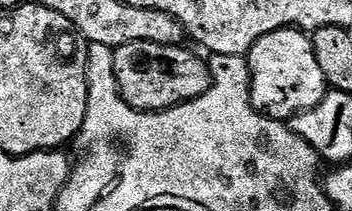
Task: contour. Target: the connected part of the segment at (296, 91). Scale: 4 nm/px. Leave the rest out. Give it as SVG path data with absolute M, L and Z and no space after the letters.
M286 27L269 33L253 45L245 58L251 70L251 104L268 119L290 121L295 115L321 105L327 96L325 73L317 65L317 53L313 53L308 32Z

